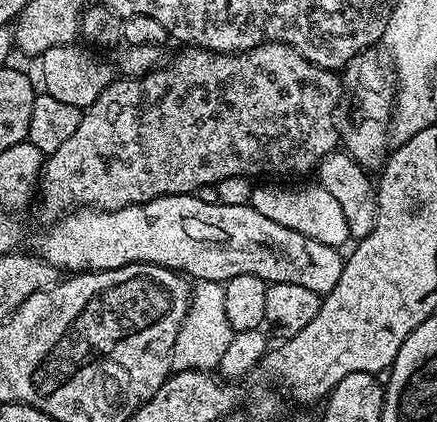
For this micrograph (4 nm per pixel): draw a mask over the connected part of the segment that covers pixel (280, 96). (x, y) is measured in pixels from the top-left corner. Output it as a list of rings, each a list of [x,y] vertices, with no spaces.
[[[262,43],[259,47],[254,47],[248,51],[242,53],[220,53],[217,51],[207,51],[204,47],[197,47],[194,45],[188,46],[175,60],[168,62],[162,67],[158,67],[157,70],[151,71],[145,77],[140,79],[124,79],[122,77],[116,78],[112,81],[107,88],[104,89],[100,96],[97,97],[92,104],[89,104],[83,111],[81,117],[81,125],[77,125],[77,130],[73,132],[73,137],[68,137],[61,149],[57,149],[52,155],[46,156],[43,164],[43,174],[41,176],[41,199],[43,195],[43,211],[47,215],[55,215],[51,217],[59,217],[64,214],[65,209],[78,209],[81,207],[94,207],[100,211],[116,211],[122,207],[128,207],[134,203],[147,203],[150,199],[156,199],[159,195],[189,195],[195,193],[199,187],[205,186],[207,183],[217,184],[222,181],[223,178],[237,177],[238,175],[244,175],[246,177],[254,177],[253,175],[259,175],[262,171],[276,171],[279,175],[295,175],[291,177],[303,177],[306,171],[314,172],[319,166],[319,162],[324,159],[326,155],[330,155],[332,151],[336,150],[341,143],[341,131],[340,128],[335,128],[335,110],[339,107],[339,98],[342,100],[345,95],[344,88],[341,86],[341,79],[336,72],[326,71],[323,67],[314,67],[310,61],[305,57],[301,57],[301,53],[297,53],[289,45],[284,43]]]

